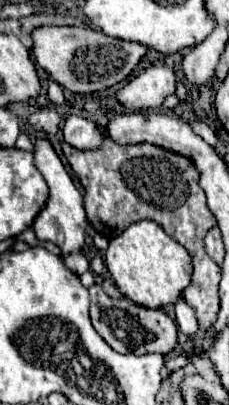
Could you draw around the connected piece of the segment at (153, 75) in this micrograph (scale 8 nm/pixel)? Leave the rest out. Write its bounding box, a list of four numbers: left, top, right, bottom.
[118,65,176,111]

